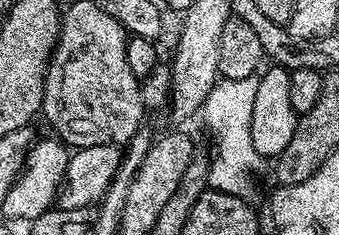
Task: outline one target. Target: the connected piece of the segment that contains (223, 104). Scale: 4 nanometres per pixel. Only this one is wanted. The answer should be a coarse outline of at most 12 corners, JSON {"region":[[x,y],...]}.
{"region":[[258,76],[221,79],[203,108],[217,142],[208,186],[252,189],[263,166],[251,145]]}

